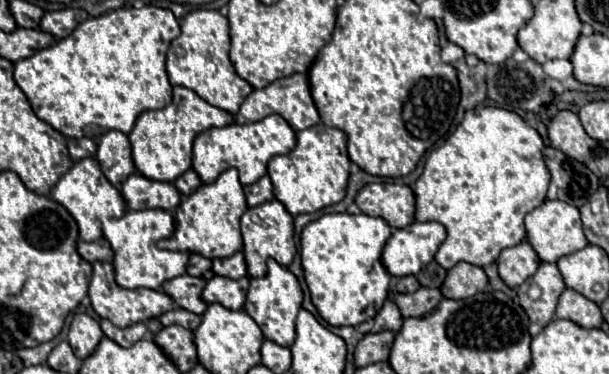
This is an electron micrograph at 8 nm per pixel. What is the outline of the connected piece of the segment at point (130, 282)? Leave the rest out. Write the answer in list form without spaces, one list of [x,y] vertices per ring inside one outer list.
[[[128,210],[118,220],[108,220],[102,224],[102,234],[112,246],[114,274],[120,288],[152,288],[160,290],[166,280],[182,276],[186,272],[188,254],[176,254],[168,250],[158,250],[156,242],[172,234],[172,214],[166,210]]]

